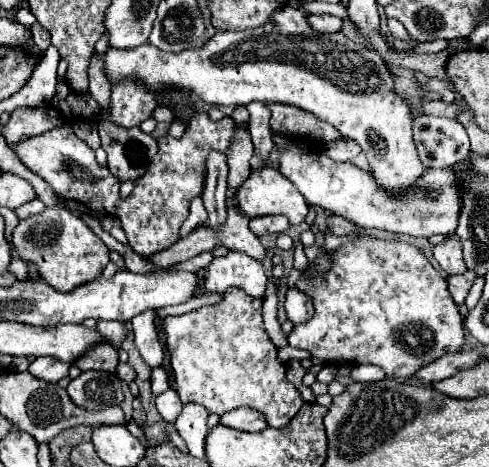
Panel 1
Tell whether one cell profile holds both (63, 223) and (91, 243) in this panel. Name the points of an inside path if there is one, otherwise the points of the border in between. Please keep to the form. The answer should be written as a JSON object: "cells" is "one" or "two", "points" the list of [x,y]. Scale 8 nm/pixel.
{"cells":"one","points":[[81,227]]}

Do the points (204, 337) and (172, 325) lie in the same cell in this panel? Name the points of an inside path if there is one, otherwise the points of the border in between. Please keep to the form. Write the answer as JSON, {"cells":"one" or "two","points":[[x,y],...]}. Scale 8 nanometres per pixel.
{"cells":"one","points":[[189,328]]}

